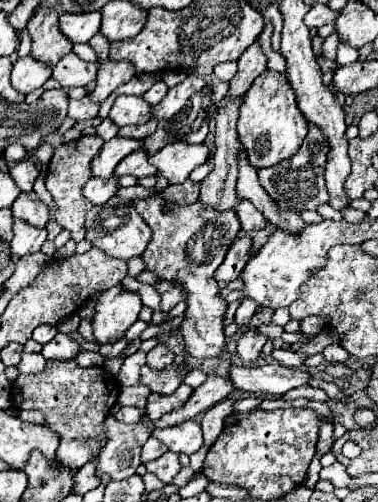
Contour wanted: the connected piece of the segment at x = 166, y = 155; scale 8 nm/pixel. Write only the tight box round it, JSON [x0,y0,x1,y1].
[150,141,210,183]

